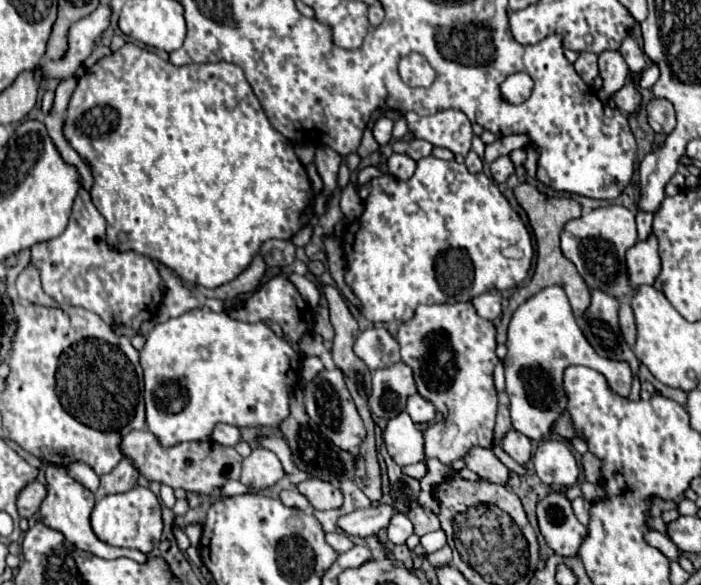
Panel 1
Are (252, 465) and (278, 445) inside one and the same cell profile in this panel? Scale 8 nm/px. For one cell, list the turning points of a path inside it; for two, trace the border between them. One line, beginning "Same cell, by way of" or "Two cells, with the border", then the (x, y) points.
Two cells, with the border (257, 445), (263, 447), (264, 449), (269, 449), (270, 451), (273, 451), (278, 456), (278, 459), (281, 461), (286, 476)

